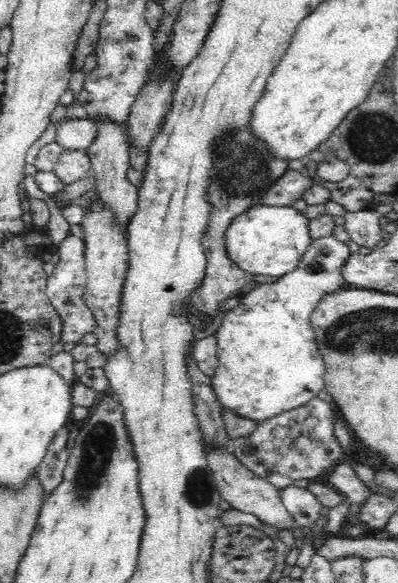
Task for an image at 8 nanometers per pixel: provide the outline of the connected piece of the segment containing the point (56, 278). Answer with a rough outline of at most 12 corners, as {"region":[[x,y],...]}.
{"region":[[68,236],[47,281],[63,322],[60,341],[82,343],[95,319],[83,299],[85,240]]}

